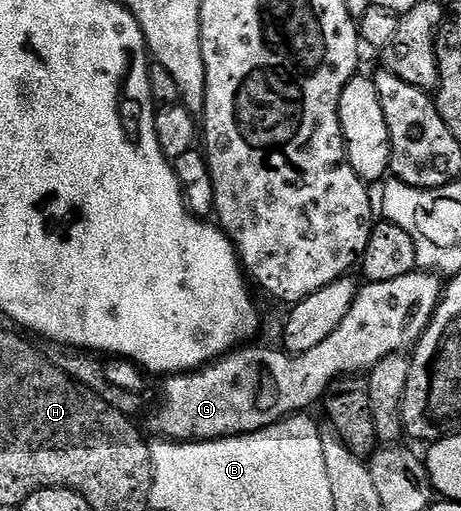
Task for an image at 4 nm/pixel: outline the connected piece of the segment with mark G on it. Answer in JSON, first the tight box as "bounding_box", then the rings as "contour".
{"bounding_box":[150,269,443,441],"contour":[[[415,269],[404,277],[396,277],[396,281],[367,282],[359,286],[356,301],[352,301],[352,309],[348,309],[348,314],[344,321],[340,321],[336,333],[328,333],[326,340],[320,341],[316,349],[308,349],[308,353],[292,355],[282,349],[273,351],[270,347],[246,345],[196,371],[169,376],[163,382],[166,384],[162,387],[158,412],[150,419],[150,427],[155,431],[153,434],[170,441],[230,439],[233,435],[251,435],[253,431],[280,423],[289,416],[309,412],[313,403],[323,402],[330,386],[339,379],[369,373],[377,363],[390,355],[413,352],[432,321],[443,290],[443,280],[437,274],[421,269]]]}

